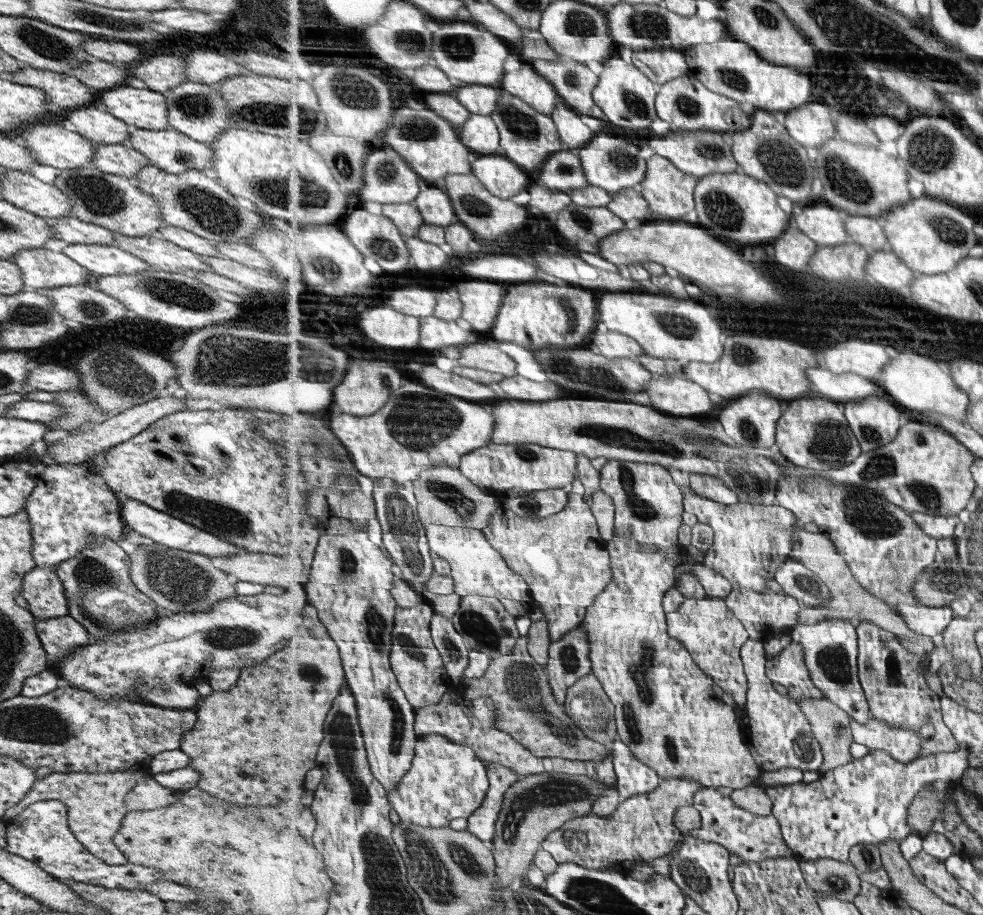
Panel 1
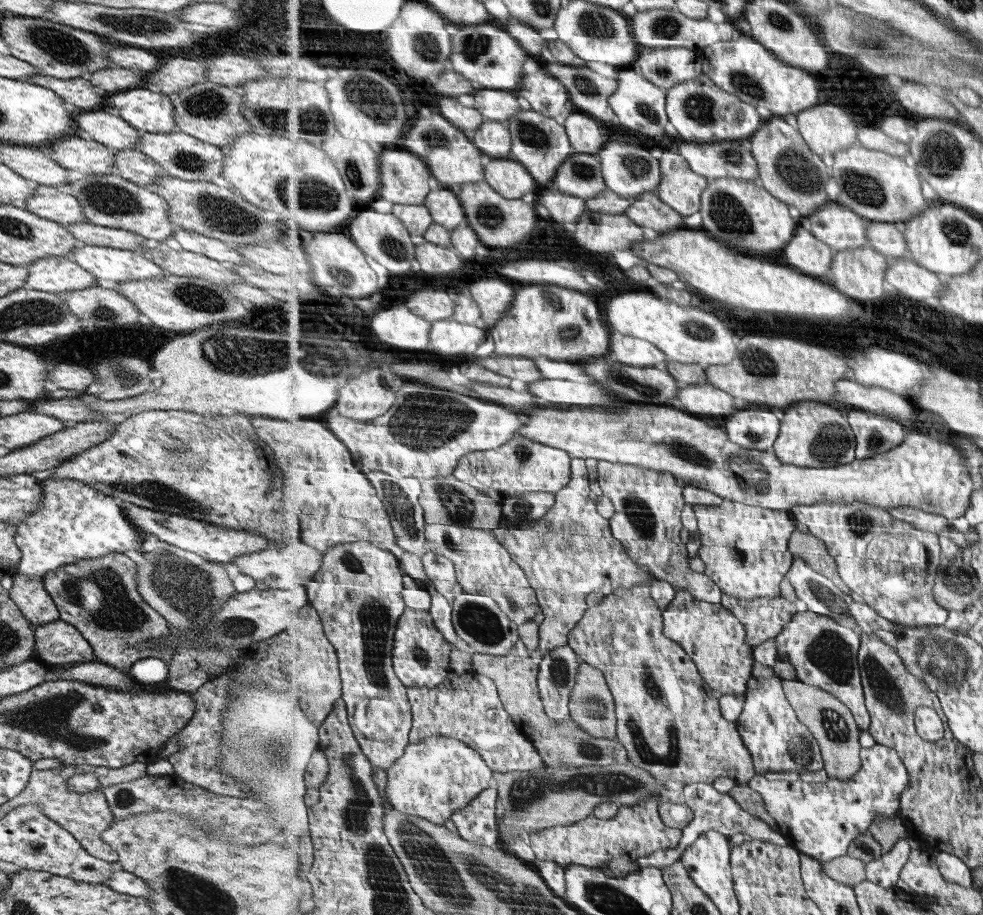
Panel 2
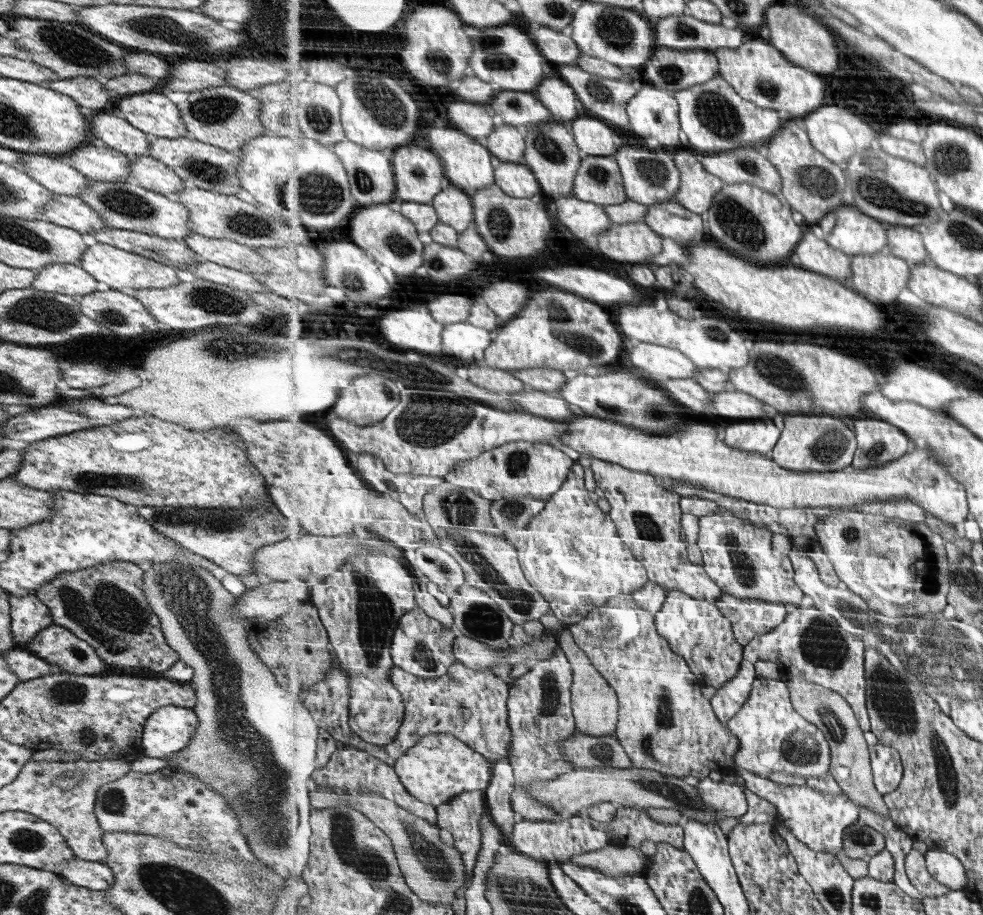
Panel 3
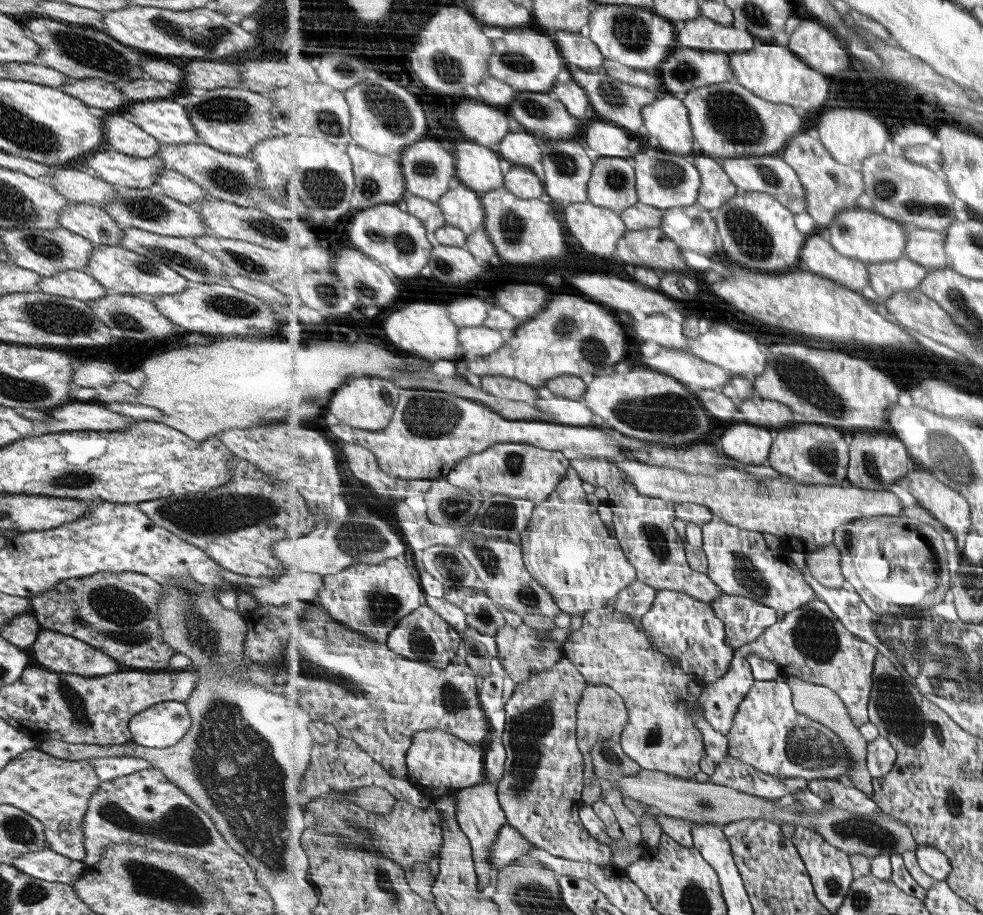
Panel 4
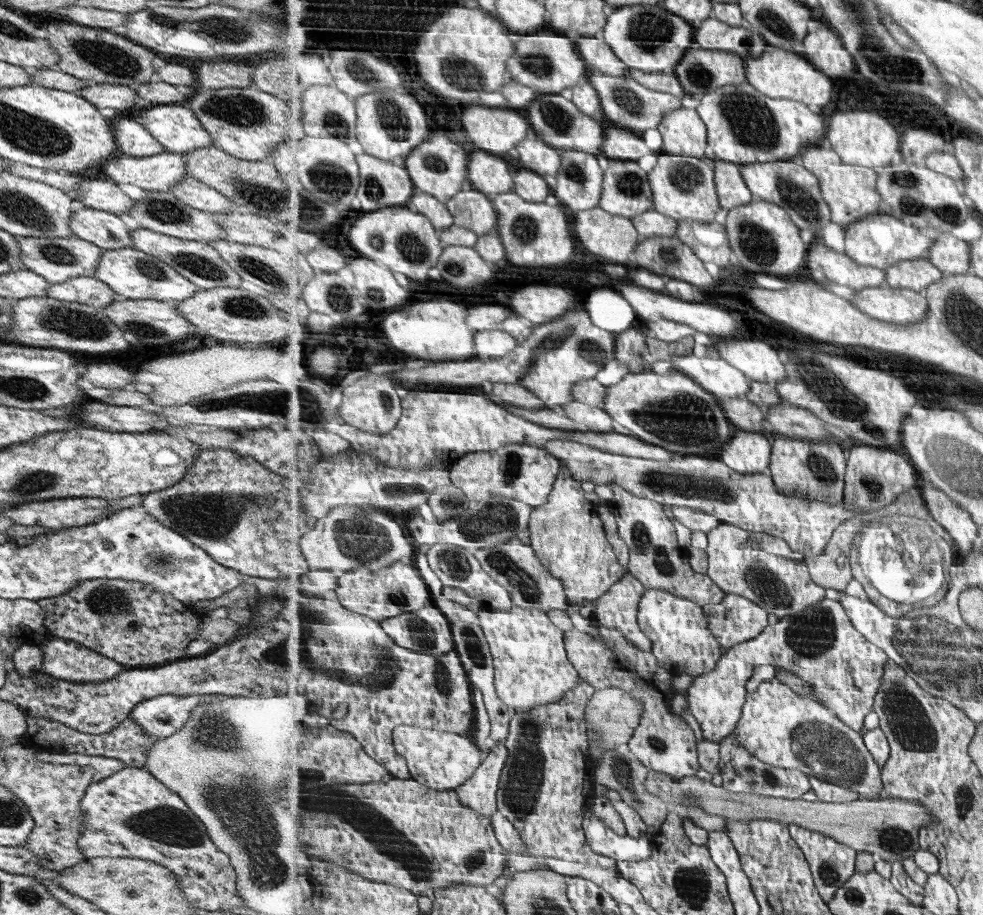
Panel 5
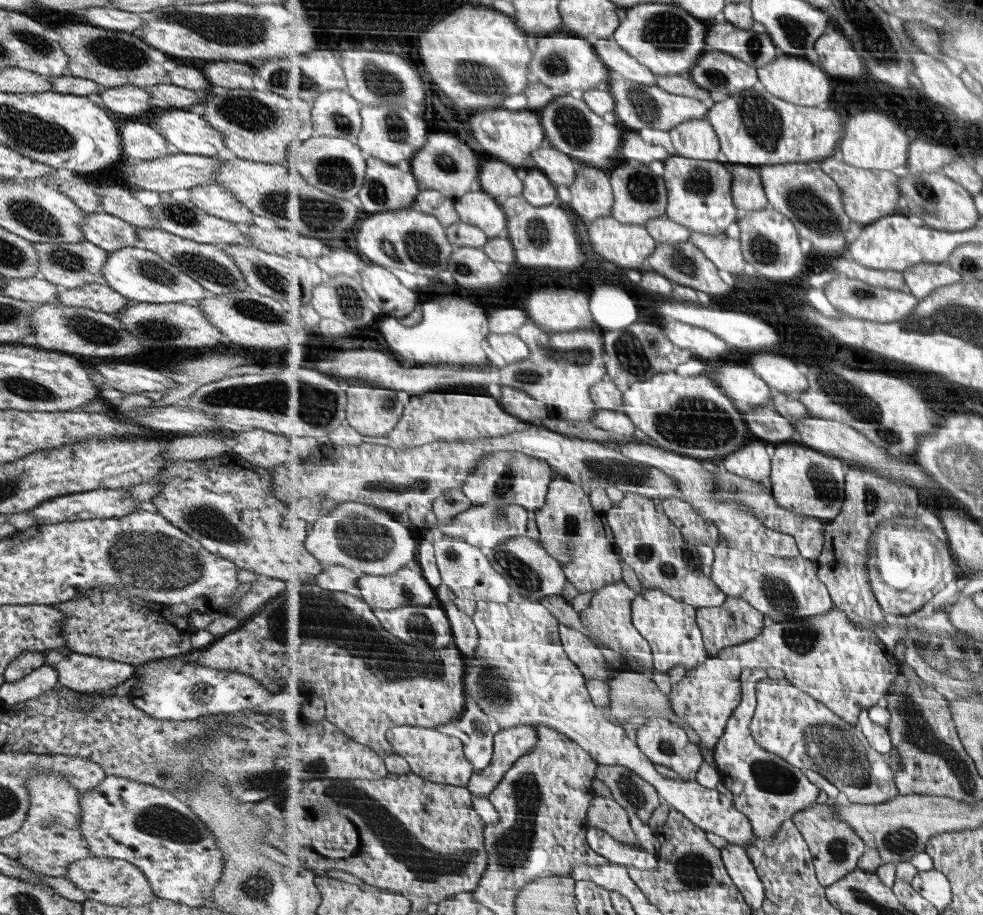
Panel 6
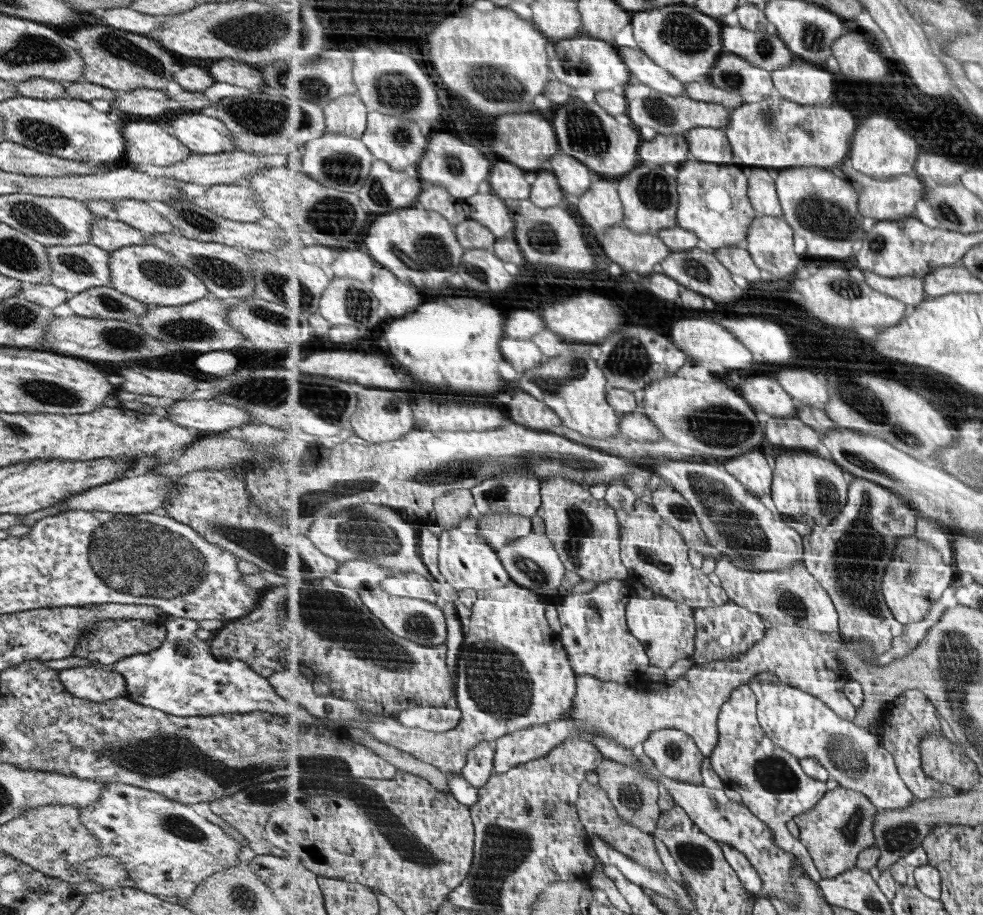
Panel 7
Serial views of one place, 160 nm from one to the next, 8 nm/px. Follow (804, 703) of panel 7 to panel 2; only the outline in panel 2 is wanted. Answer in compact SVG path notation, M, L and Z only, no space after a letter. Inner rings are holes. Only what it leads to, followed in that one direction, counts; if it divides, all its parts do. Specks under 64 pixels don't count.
M754 661L753 677L748 680L746 704L737 726L744 743L751 751L756 774L797 770L817 772L825 769L825 761L819 741L808 726L800 720L787 695L783 692L783 679L774 669Z

